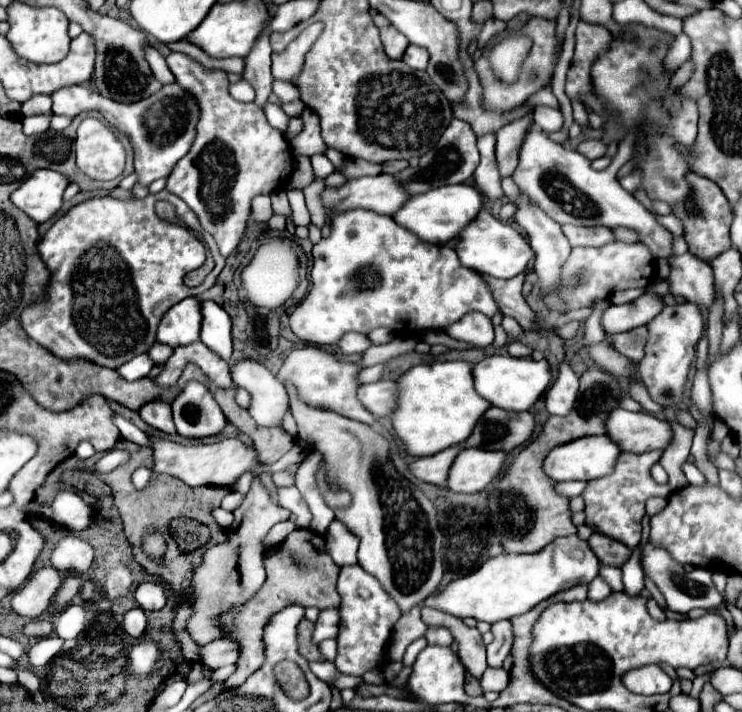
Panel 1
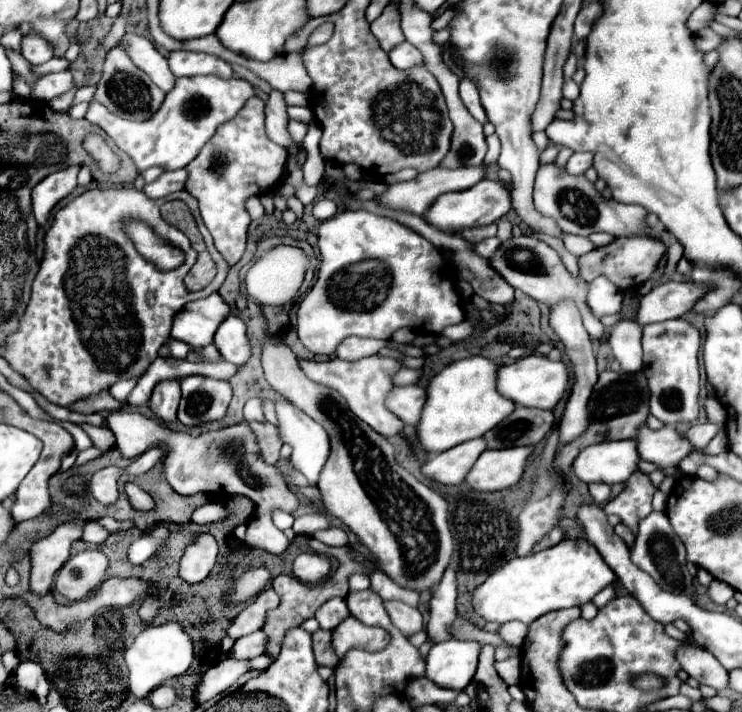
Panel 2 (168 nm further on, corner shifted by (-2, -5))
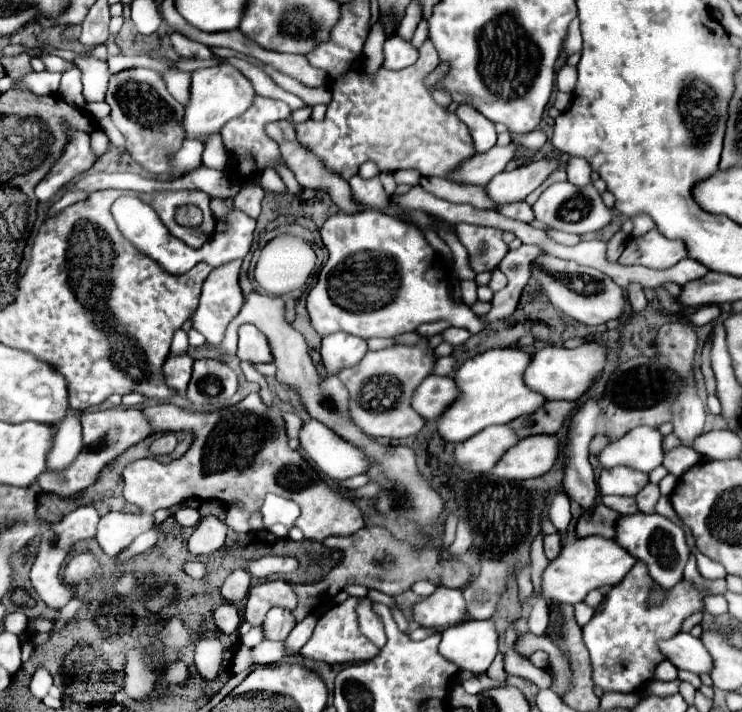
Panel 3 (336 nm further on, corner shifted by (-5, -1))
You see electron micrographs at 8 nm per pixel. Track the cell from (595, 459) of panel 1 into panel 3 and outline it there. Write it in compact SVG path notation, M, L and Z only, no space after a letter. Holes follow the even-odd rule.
M636 427L634 431L628 431L624 437L606 445L598 459L602 467L626 465L650 473L652 469L660 467L664 459L662 433L656 427Z

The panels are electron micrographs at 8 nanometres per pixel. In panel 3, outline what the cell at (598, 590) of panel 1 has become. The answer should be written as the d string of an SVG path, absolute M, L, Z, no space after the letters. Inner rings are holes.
M586 603L574 605L574 617L576 617L576 623L578 623L580 627L584 627L584 625L590 621L590 615L592 615L592 613L594 613L594 609L588 607Z

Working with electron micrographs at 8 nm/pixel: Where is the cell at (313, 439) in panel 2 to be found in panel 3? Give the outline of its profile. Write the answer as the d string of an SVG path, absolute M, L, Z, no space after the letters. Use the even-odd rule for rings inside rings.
M314 419L304 423L304 427L300 431L300 447L306 455L306 459L316 467L316 471L326 477L346 479L346 477L362 475L372 467L372 461L368 459L368 455L362 447L356 447L356 445L344 441L340 435L336 435L332 429L328 429L324 423L318 423Z

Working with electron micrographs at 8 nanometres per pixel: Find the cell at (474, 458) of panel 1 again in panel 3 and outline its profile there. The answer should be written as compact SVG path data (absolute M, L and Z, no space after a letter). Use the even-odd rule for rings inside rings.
M530 435L514 445L494 467L494 475L516 481L532 479L548 473L560 455L560 441L556 435Z

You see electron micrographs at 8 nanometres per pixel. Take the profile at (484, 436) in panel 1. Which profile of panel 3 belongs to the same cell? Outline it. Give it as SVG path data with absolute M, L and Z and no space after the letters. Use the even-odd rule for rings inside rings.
M548 401L542 411L526 415L522 419L514 419L514 423L510 425L514 425L514 431L518 431L520 439L538 433L558 433L576 407L576 401Z

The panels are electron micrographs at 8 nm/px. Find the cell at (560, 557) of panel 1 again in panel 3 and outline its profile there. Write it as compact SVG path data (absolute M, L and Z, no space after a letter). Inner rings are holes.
M600 535L574 539L562 547L562 553L556 561L550 561L546 571L542 573L542 597L546 603L580 603L588 595L588 591L598 587L612 587L620 583L626 573L636 565L636 557L622 547L614 539L604 539Z

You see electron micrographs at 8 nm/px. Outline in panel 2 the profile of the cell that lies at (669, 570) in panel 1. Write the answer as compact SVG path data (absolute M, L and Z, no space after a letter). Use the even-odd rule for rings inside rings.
M651 513L647 515L641 523L639 523L639 533L635 537L635 543L631 547L631 561L645 573L649 573L653 577L653 581L669 593L679 593L679 595L687 595L693 601L697 601L697 589L695 589L695 581L693 575L687 571L685 565L681 565L681 549L683 543L681 539L673 533L669 519L665 513Z

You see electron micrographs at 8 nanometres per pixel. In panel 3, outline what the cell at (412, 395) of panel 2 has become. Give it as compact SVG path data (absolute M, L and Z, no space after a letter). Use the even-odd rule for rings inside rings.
M430 375L414 393L414 409L426 421L436 421L458 399L458 395L460 389L452 377Z

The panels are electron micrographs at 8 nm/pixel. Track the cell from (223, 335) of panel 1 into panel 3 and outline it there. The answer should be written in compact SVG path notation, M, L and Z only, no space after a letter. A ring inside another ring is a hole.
M254 325L240 327L238 341L238 357L250 363L270 363L274 357L270 353L270 345L266 335L262 335Z

